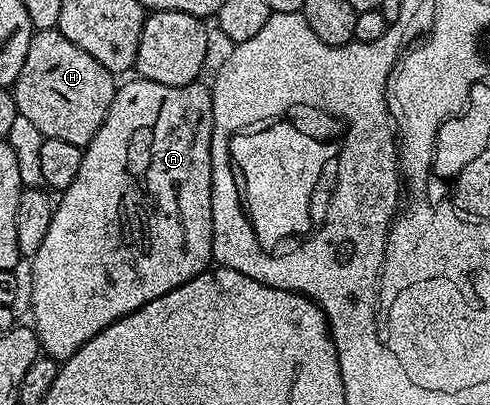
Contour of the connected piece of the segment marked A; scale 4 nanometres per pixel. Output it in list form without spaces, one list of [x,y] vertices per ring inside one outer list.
[[[135,77],[134,82],[126,82],[117,87],[114,99],[108,108],[108,116],[104,116],[104,124],[92,136],[86,145],[80,160],[80,172],[76,172],[76,180],[61,191],[57,199],[52,224],[48,224],[48,233],[40,243],[40,252],[36,252],[30,266],[30,302],[34,305],[34,322],[32,328],[38,334],[38,345],[41,353],[54,358],[59,364],[71,358],[83,344],[92,340],[108,324],[144,308],[148,300],[156,300],[172,288],[180,288],[180,284],[188,284],[196,276],[200,276],[211,265],[214,256],[214,233],[212,232],[212,96],[211,87],[205,81],[189,82],[183,86],[156,84],[147,78]]]

